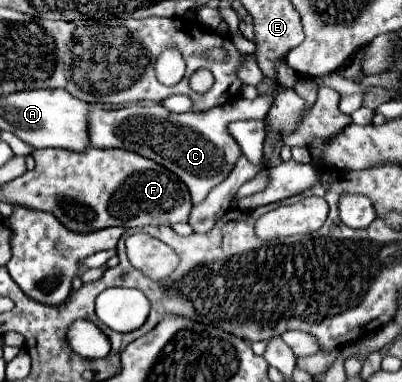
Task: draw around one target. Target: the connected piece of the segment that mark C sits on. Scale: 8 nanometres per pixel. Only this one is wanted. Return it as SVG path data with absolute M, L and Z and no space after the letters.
M276 84L270 92L258 96L256 100L238 98L202 114L174 114L162 104L134 104L118 110L94 108L90 112L90 144L96 148L130 150L162 164L164 168L180 176L180 180L188 186L192 194L192 202L200 204L214 186L228 178L232 166L236 166L236 160L242 156L240 146L236 146L236 140L228 132L228 124L236 120L264 118L272 106L272 98L280 94L280 90L284 90L284 86Z

